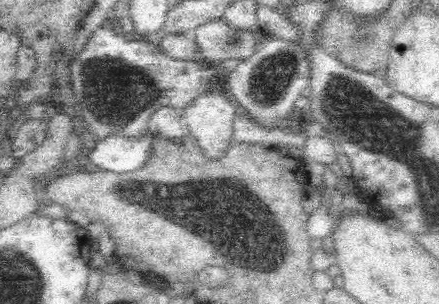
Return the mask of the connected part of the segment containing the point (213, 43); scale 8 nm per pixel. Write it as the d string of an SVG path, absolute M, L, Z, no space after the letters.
M223 16L194 28L200 56L225 65L249 59L268 35L259 26L235 28Z

